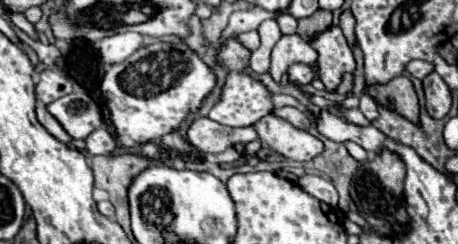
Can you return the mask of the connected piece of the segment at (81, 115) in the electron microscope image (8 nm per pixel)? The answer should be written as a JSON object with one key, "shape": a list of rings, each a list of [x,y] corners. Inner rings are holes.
{"shape":[[[72,92],[46,106],[46,110],[76,140],[84,140],[92,130],[102,126],[98,104],[86,92]]]}

